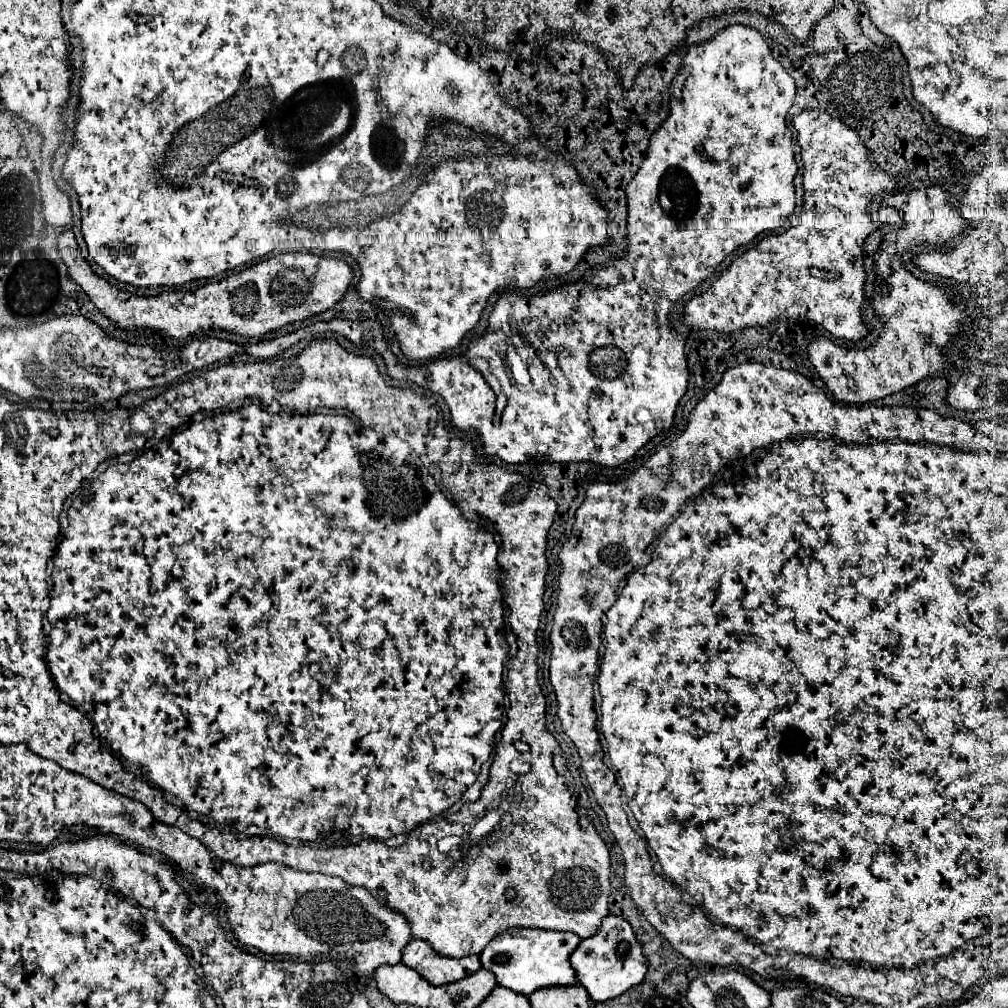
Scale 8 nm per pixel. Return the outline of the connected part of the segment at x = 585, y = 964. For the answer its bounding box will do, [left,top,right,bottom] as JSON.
[570,914,646,1002]

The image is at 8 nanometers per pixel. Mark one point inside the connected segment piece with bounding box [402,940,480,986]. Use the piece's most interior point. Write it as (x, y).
(417, 955)

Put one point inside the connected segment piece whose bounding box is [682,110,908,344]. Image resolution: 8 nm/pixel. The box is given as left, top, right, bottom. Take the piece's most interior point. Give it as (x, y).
(784, 277)

